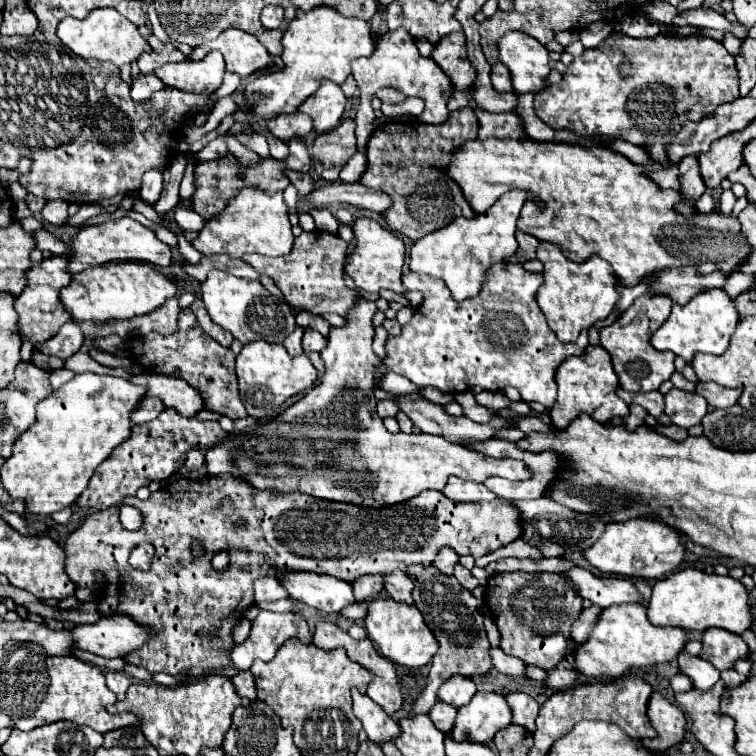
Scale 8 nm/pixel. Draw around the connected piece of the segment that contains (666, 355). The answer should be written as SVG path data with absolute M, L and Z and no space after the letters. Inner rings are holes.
M644 294L638 297L634 303L611 326L601 330L601 346L611 354L613 368L619 376L621 388L629 392L651 392L659 390L659 386L671 378L675 372L675 354L671 352L659 352L651 348L651 336L653 332L667 320L671 312L673 300L667 294Z

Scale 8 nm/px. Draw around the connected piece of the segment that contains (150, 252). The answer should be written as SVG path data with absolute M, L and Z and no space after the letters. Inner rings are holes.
M123 216L119 220L109 220L103 224L93 224L81 228L71 238L71 252L67 254L67 270L69 274L77 274L79 270L85 270L95 264L105 262L123 262L123 260L137 260L137 262L149 262L155 266L169 266L171 262L171 250L167 244L155 238L153 230L145 228L137 220Z

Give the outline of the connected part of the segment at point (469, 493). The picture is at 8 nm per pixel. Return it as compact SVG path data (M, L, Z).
M455 476L449 478L447 486L443 488L443 494L447 498L455 500L455 502L491 502L491 500L497 498L483 484L467 482L467 480L461 480L461 478L455 478Z

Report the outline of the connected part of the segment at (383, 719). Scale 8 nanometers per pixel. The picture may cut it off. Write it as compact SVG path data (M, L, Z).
M351 690L353 694L353 714L361 720L363 730L367 732L369 740L375 744L383 744L399 736L399 724L381 708L377 706L367 694L359 690Z

